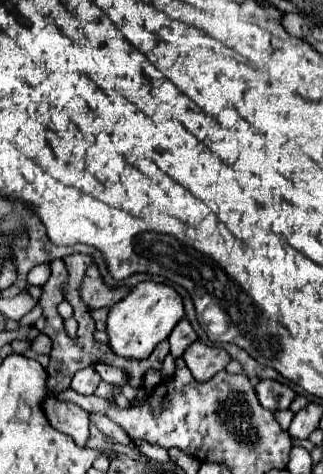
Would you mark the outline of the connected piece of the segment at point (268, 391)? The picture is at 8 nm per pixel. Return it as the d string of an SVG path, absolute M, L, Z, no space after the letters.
M262 379L256 385L256 393L258 393L262 407L266 407L270 411L288 409L290 403L296 399L296 391L292 391L288 385L280 383L280 381L272 381L272 379Z

